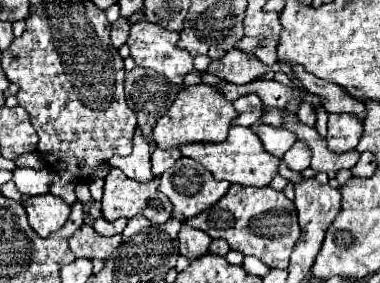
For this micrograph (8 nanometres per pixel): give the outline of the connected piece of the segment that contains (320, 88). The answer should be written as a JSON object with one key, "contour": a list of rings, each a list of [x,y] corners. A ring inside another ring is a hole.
{"contour":[[[290,65],[290,67],[296,75],[296,79],[304,85],[304,89],[308,89],[310,93],[322,97],[324,109],[328,113],[354,113],[356,117],[364,119],[364,103],[348,97],[344,93],[344,89],[340,89],[340,85],[318,79],[312,73],[308,73],[306,69],[300,69],[300,65]]]}

